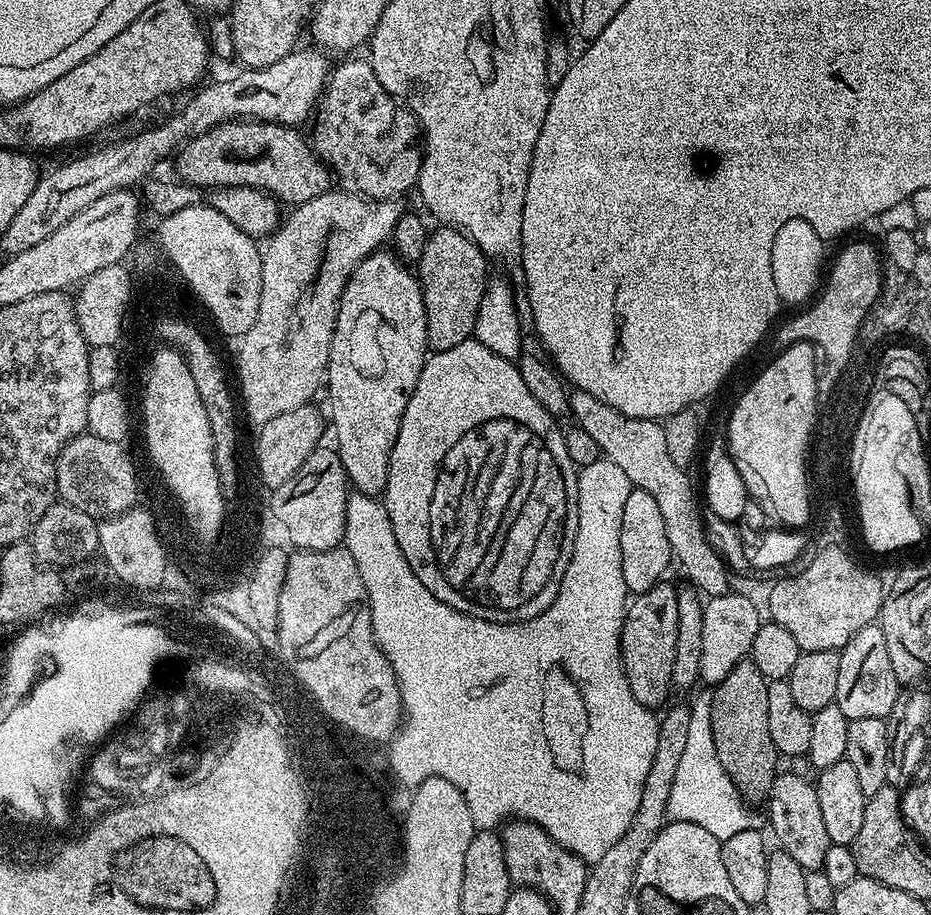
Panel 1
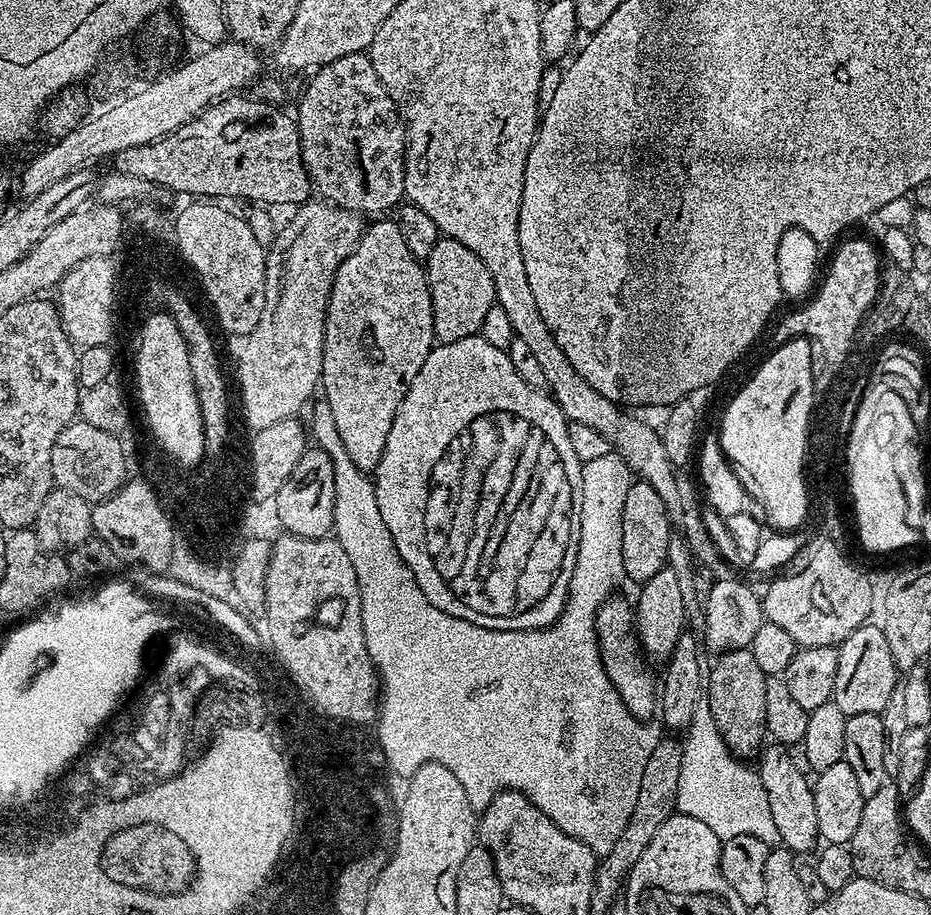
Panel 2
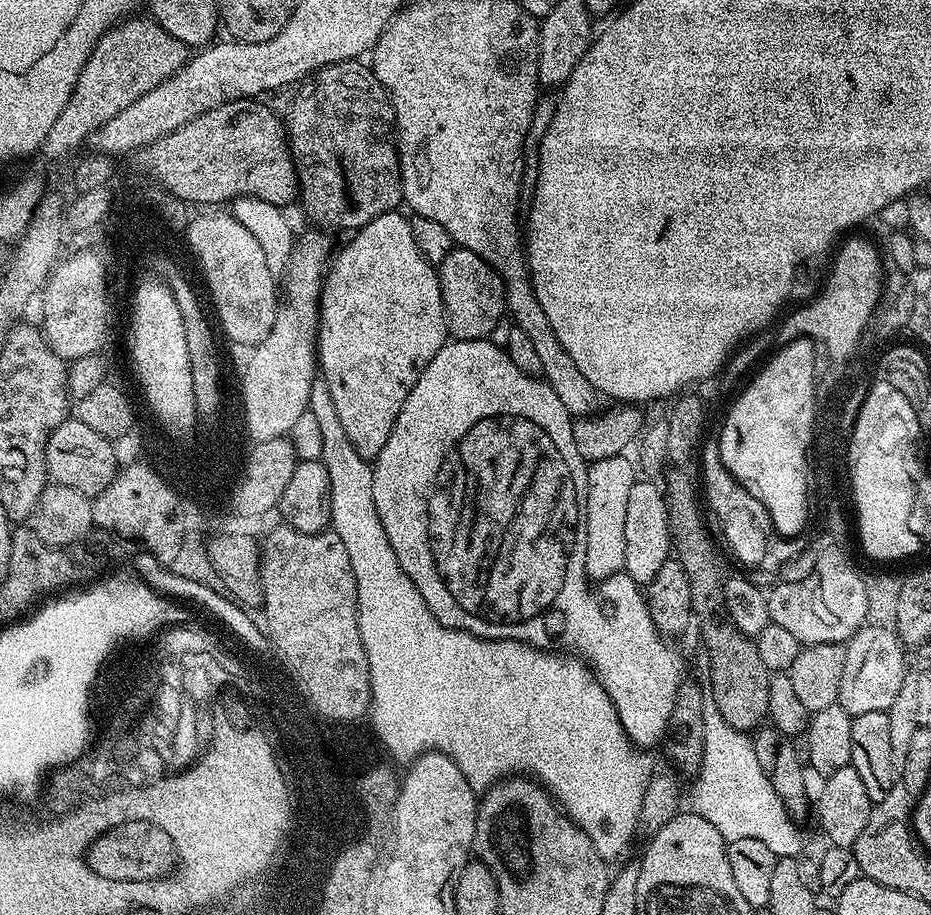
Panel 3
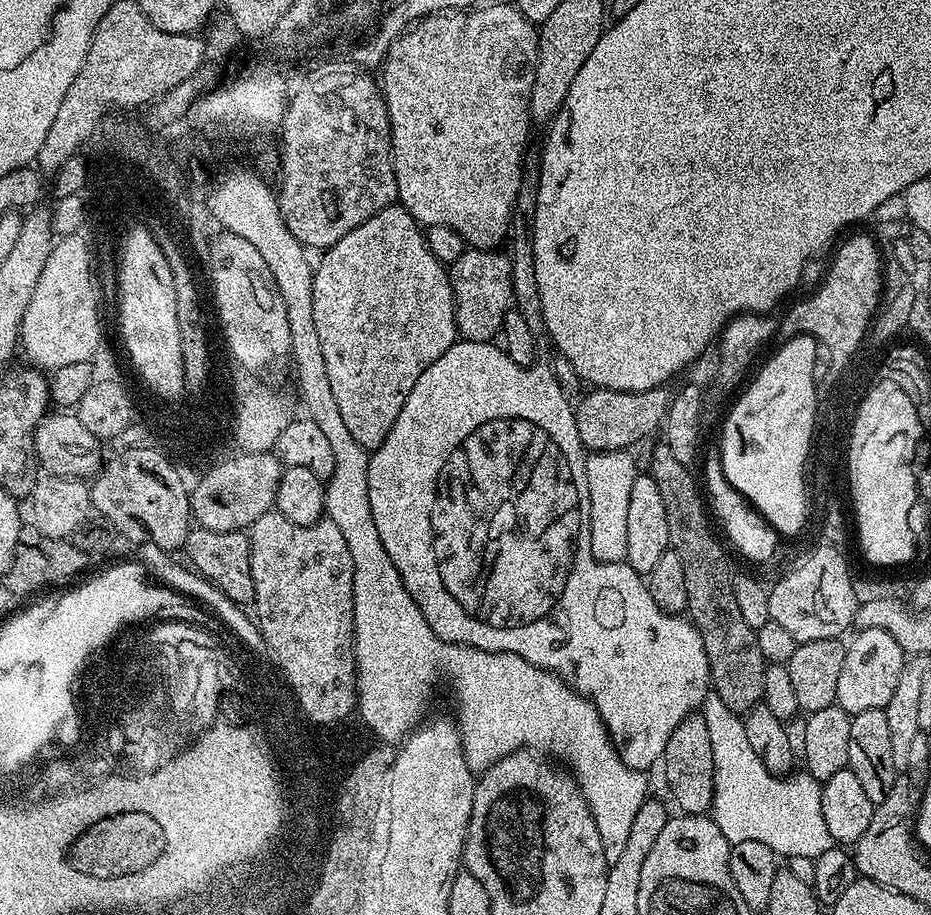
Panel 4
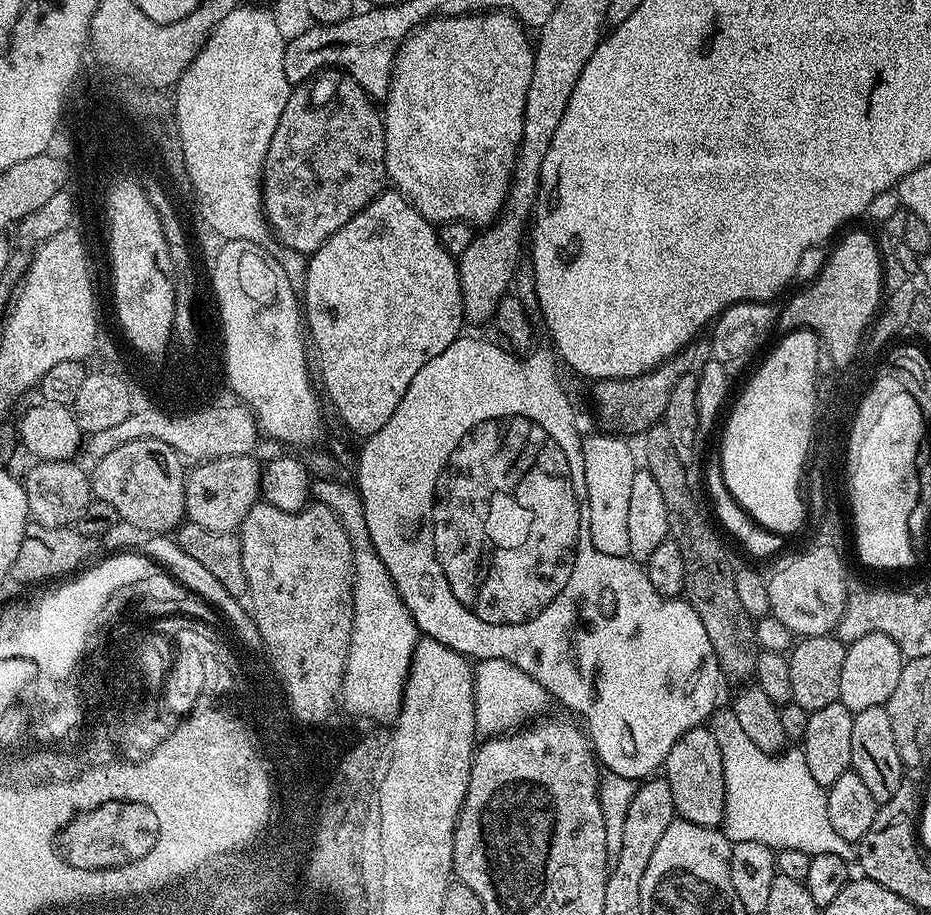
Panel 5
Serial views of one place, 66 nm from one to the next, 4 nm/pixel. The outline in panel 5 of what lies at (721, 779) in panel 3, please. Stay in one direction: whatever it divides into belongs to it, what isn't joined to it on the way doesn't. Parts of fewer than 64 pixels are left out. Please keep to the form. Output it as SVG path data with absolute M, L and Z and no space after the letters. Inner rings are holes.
M717 710L710 717L710 727L714 738L718 738L718 750L722 750L722 774L725 778L725 798L724 798L724 823L722 831L724 837L738 842L762 842L762 846L779 850L802 850L810 857L818 854L838 854L838 858L849 862L855 861L858 856L858 848L855 843L842 834L834 830L830 823L830 814L826 811L826 798L828 793L818 782L814 782L814 777L810 775L810 770L806 766L806 754L803 747L785 747L779 754L769 754L758 750L754 742L750 742L750 737L742 731L742 726L738 722L731 710Z

